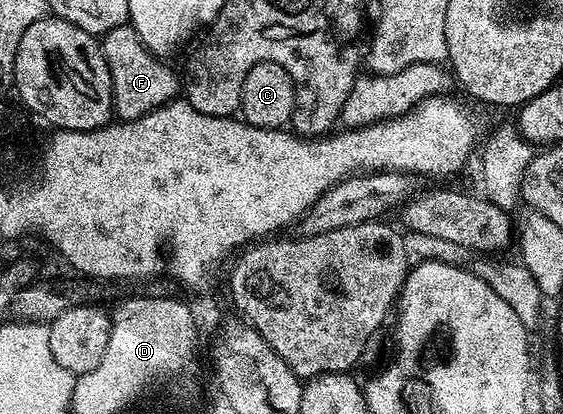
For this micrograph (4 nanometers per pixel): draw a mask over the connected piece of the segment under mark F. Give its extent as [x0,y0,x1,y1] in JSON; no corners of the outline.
[102,24,182,121]

